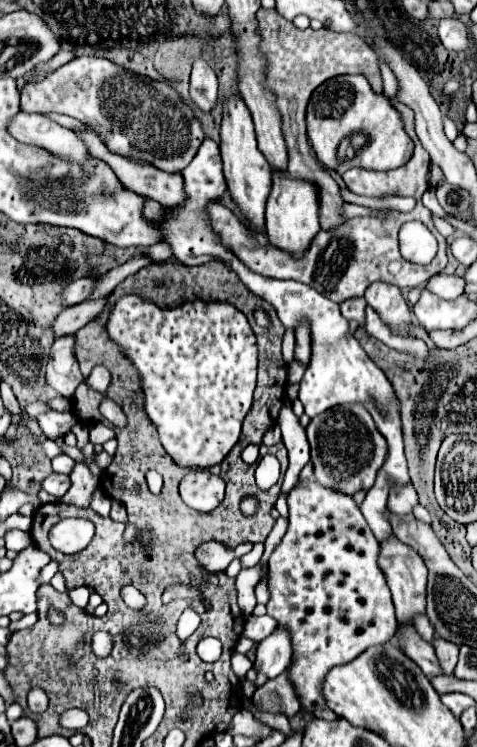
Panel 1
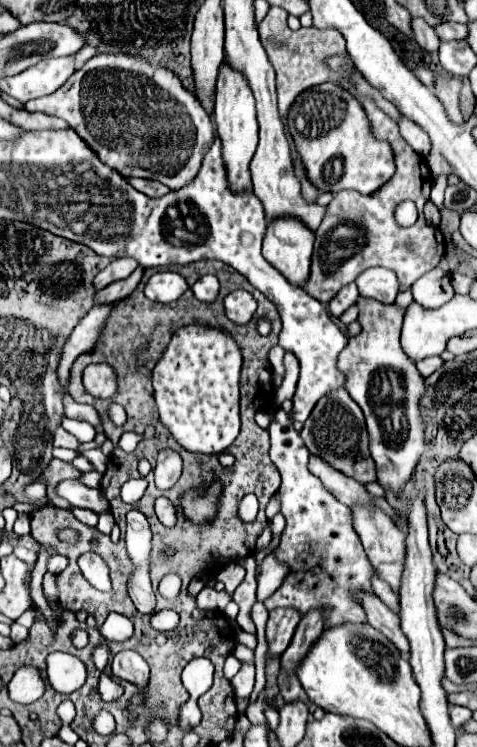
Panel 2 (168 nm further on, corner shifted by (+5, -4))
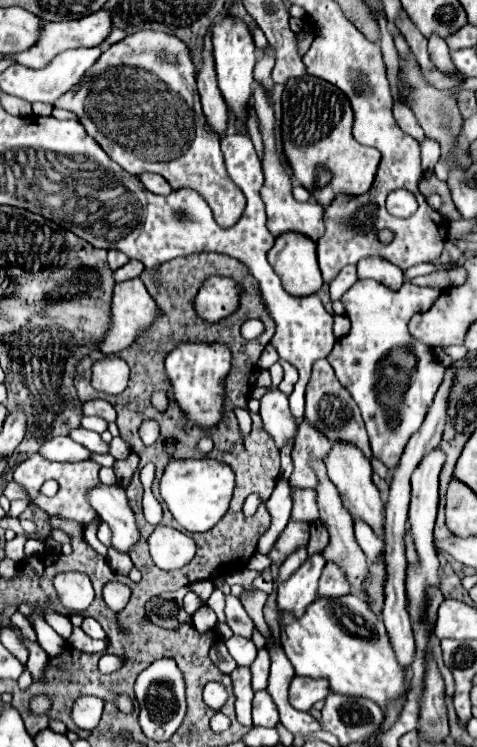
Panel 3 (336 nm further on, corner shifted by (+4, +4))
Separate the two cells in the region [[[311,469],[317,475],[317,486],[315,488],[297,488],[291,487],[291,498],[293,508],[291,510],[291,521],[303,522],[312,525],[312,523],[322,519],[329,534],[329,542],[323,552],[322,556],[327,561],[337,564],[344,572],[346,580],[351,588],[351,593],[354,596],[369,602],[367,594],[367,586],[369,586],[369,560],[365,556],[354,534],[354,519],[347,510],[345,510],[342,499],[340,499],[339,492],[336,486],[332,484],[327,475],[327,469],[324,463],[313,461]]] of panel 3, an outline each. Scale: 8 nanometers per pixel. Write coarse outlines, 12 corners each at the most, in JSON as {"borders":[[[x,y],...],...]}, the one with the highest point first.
{"borders":[[[313,461],[320,519],[329,534],[321,554],[369,602],[369,560],[324,463]],[[291,487],[291,521],[320,519],[315,488]]]}

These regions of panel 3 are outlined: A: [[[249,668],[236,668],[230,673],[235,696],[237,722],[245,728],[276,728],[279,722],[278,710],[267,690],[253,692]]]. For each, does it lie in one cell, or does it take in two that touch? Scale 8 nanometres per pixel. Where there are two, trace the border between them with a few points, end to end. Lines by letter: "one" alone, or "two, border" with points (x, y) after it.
A: two, border (255, 693), (250, 704), (250, 716), (253, 726)

